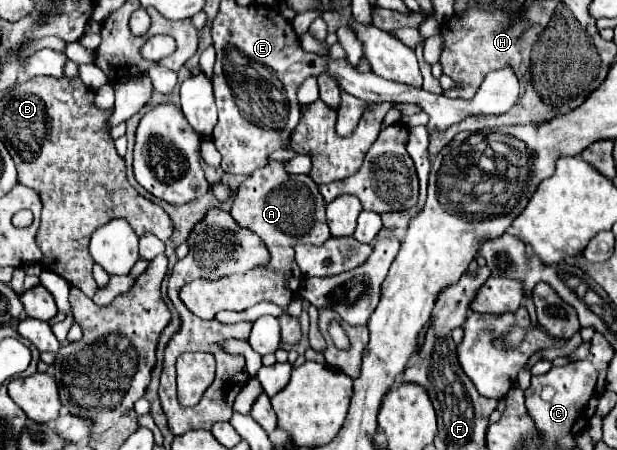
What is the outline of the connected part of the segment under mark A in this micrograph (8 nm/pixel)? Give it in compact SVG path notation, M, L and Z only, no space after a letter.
M270 162L268 166L256 170L236 192L232 218L238 226L252 230L270 252L270 262L266 268L248 270L244 274L230 274L218 280L198 278L188 282L180 298L186 308L198 318L214 318L220 310L246 310L262 300L276 302L286 310L290 300L298 294L302 284L302 274L294 262L294 246L296 244L322 244L328 240L328 224L326 224L326 204L318 192L318 184L308 176L286 174L282 162Z

